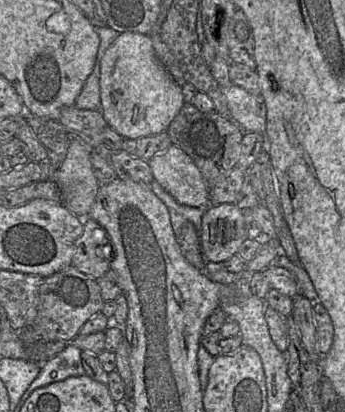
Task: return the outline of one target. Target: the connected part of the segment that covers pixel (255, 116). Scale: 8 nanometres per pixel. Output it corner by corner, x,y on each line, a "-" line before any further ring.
237,85
221,87
227,97
233,122
244,132
256,132
264,135
266,130
266,106
260,95
253,95

